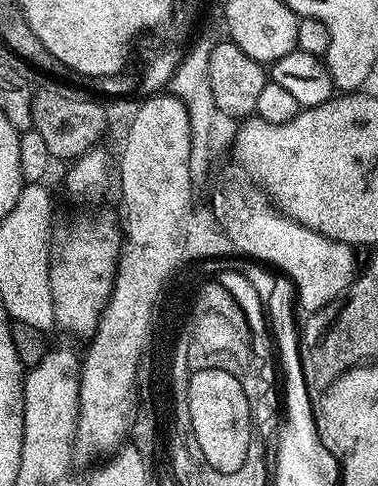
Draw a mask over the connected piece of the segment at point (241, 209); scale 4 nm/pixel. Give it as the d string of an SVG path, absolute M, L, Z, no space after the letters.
M237 197L228 202L228 207L222 209L224 222L235 242L243 246L244 255L250 258L260 258L271 266L279 269L280 275L290 278L295 285L295 296L300 307L307 312L320 310L346 294L352 282L357 277L355 266L356 251L343 242L334 242L301 223L283 214L277 218L266 204L261 202L246 202Z

